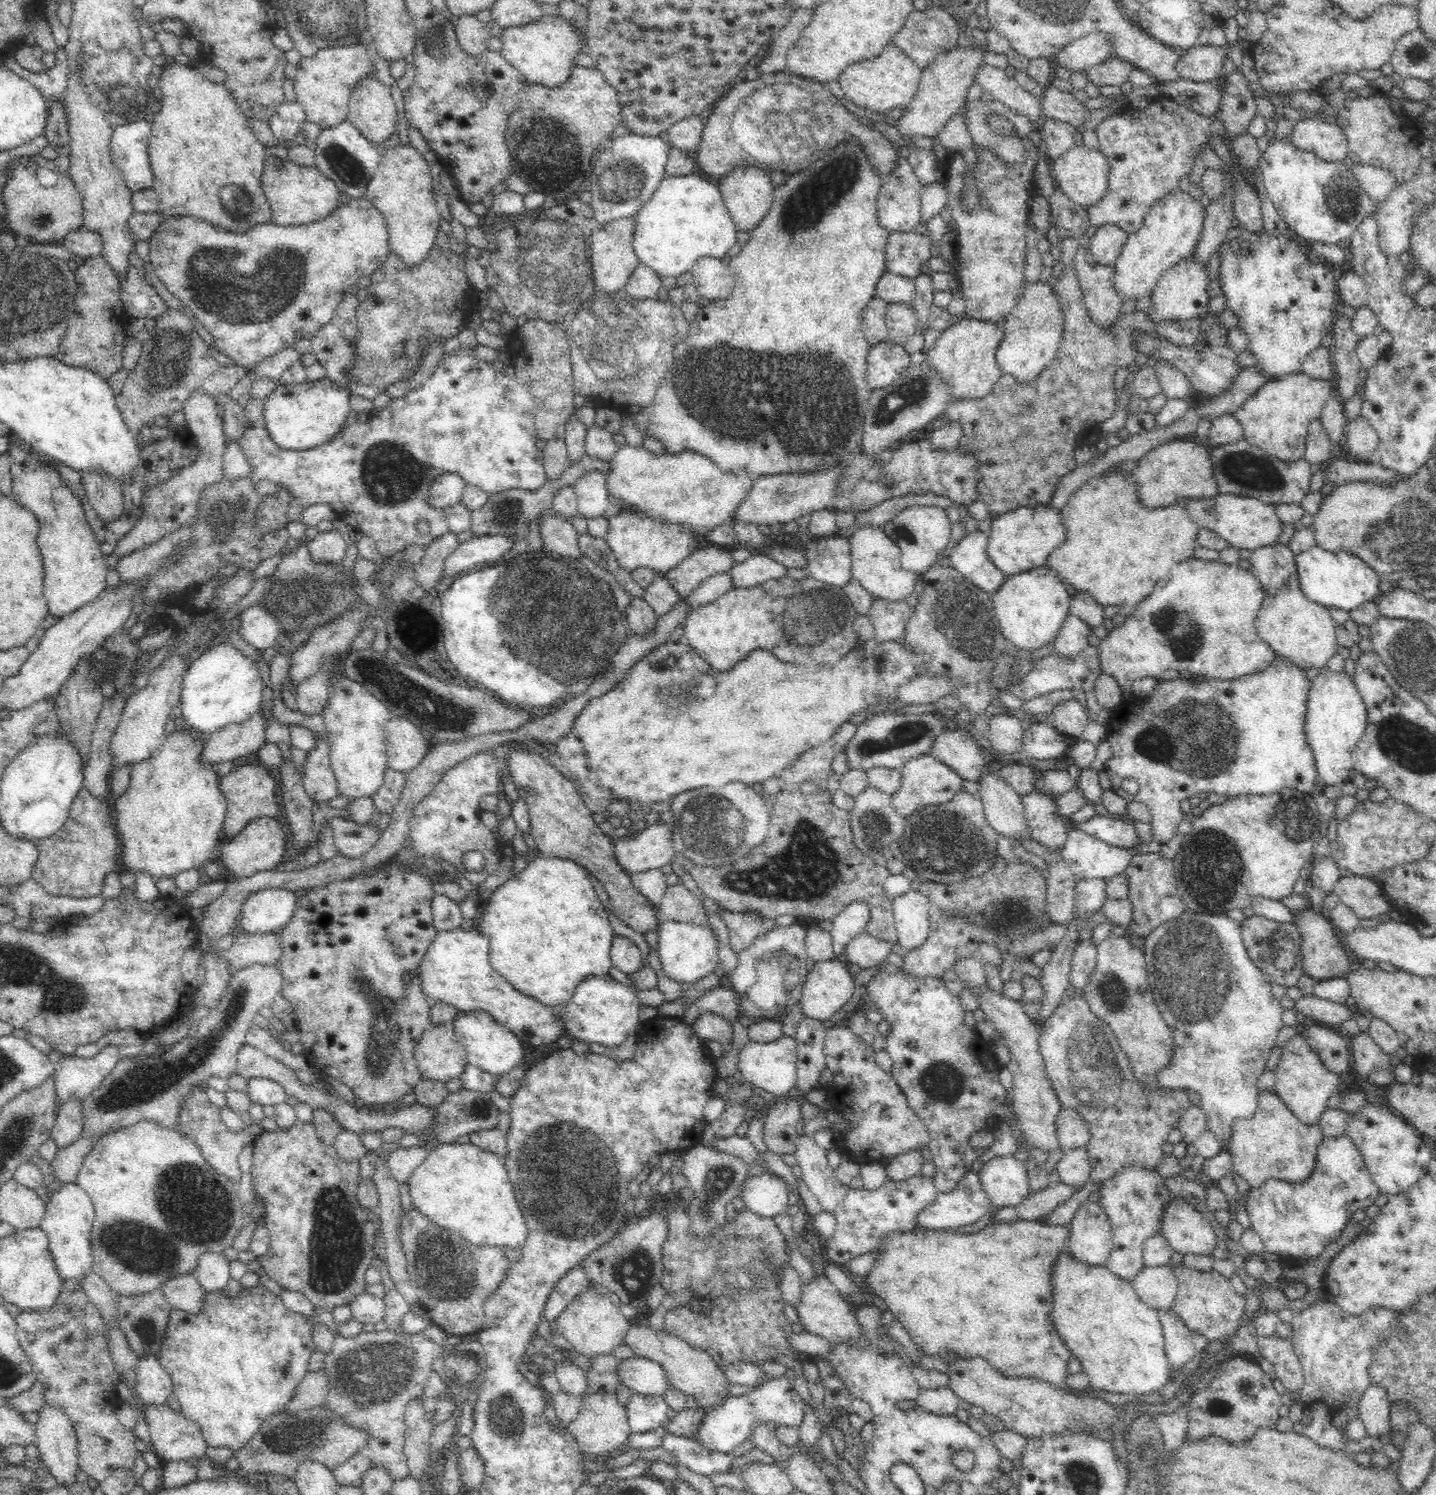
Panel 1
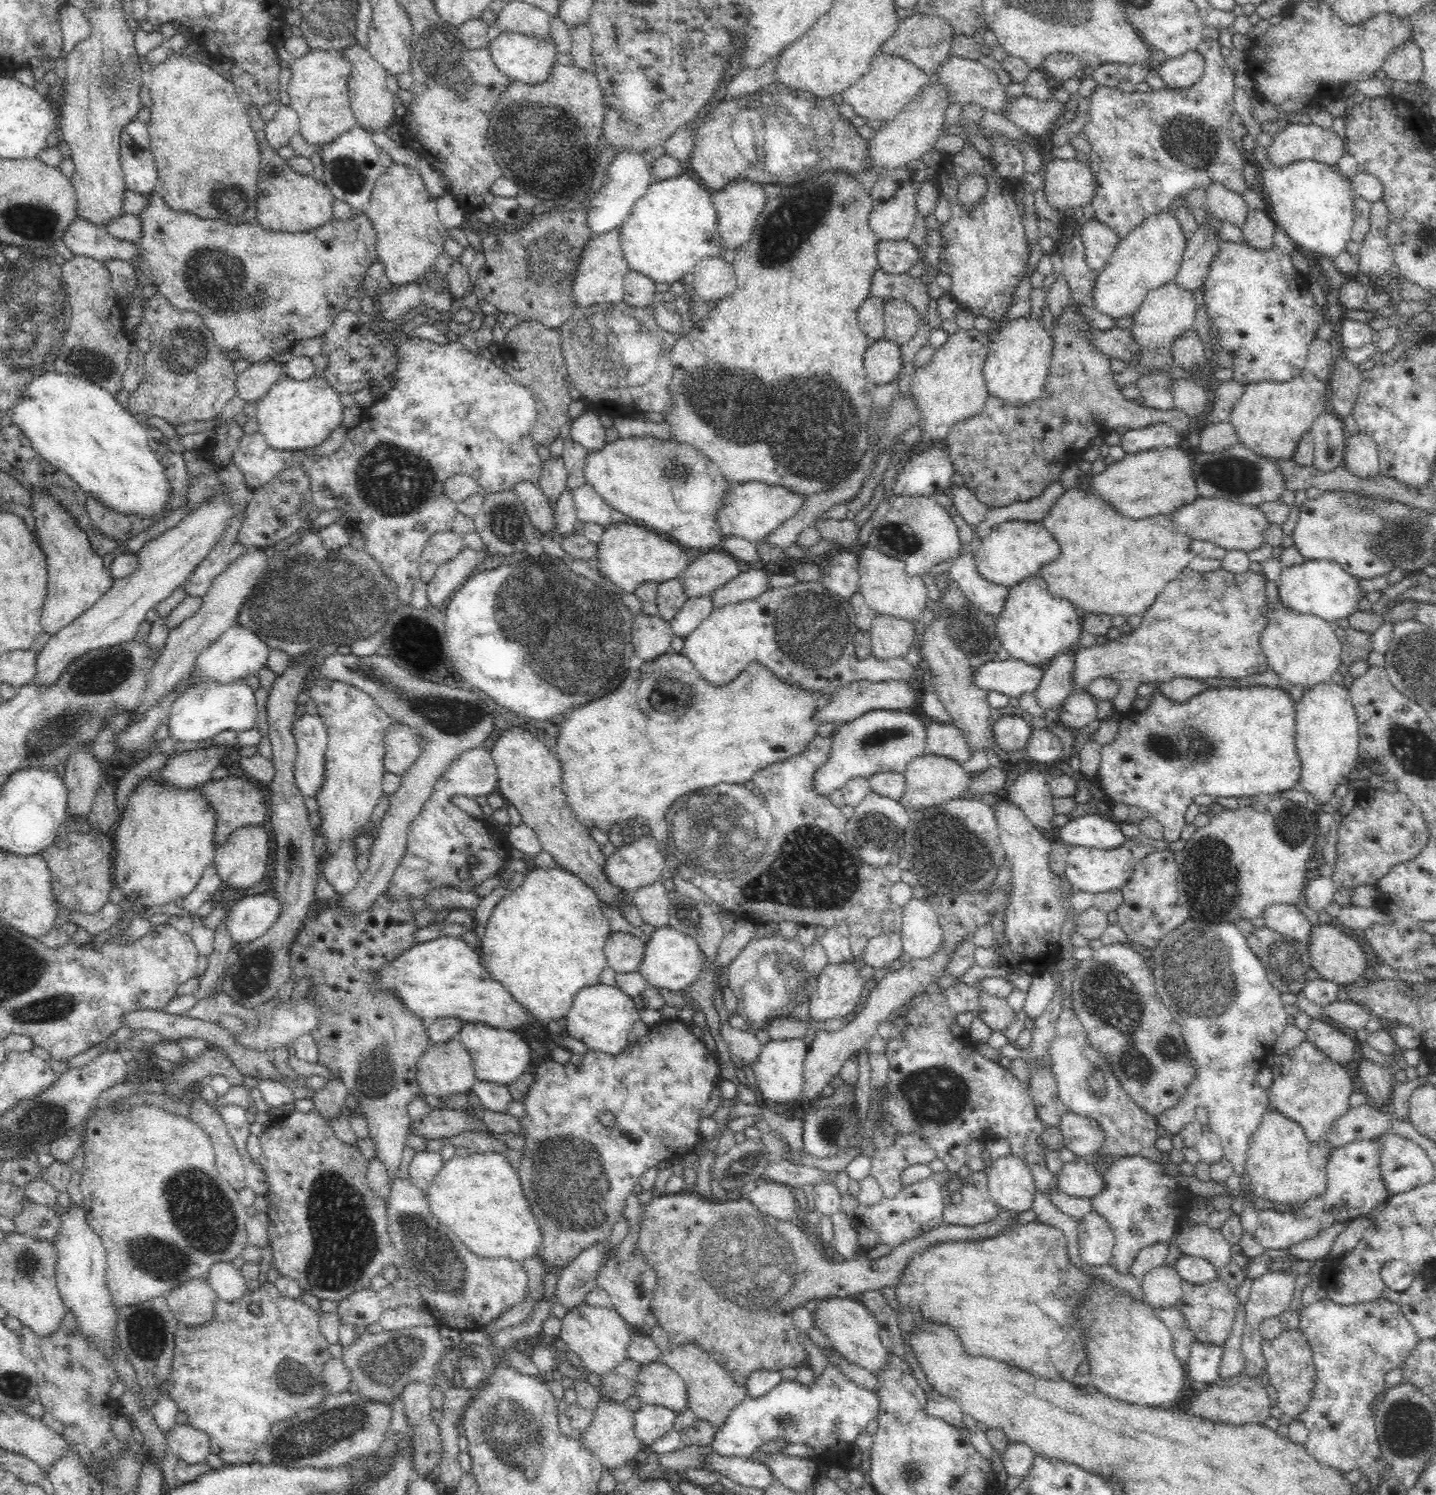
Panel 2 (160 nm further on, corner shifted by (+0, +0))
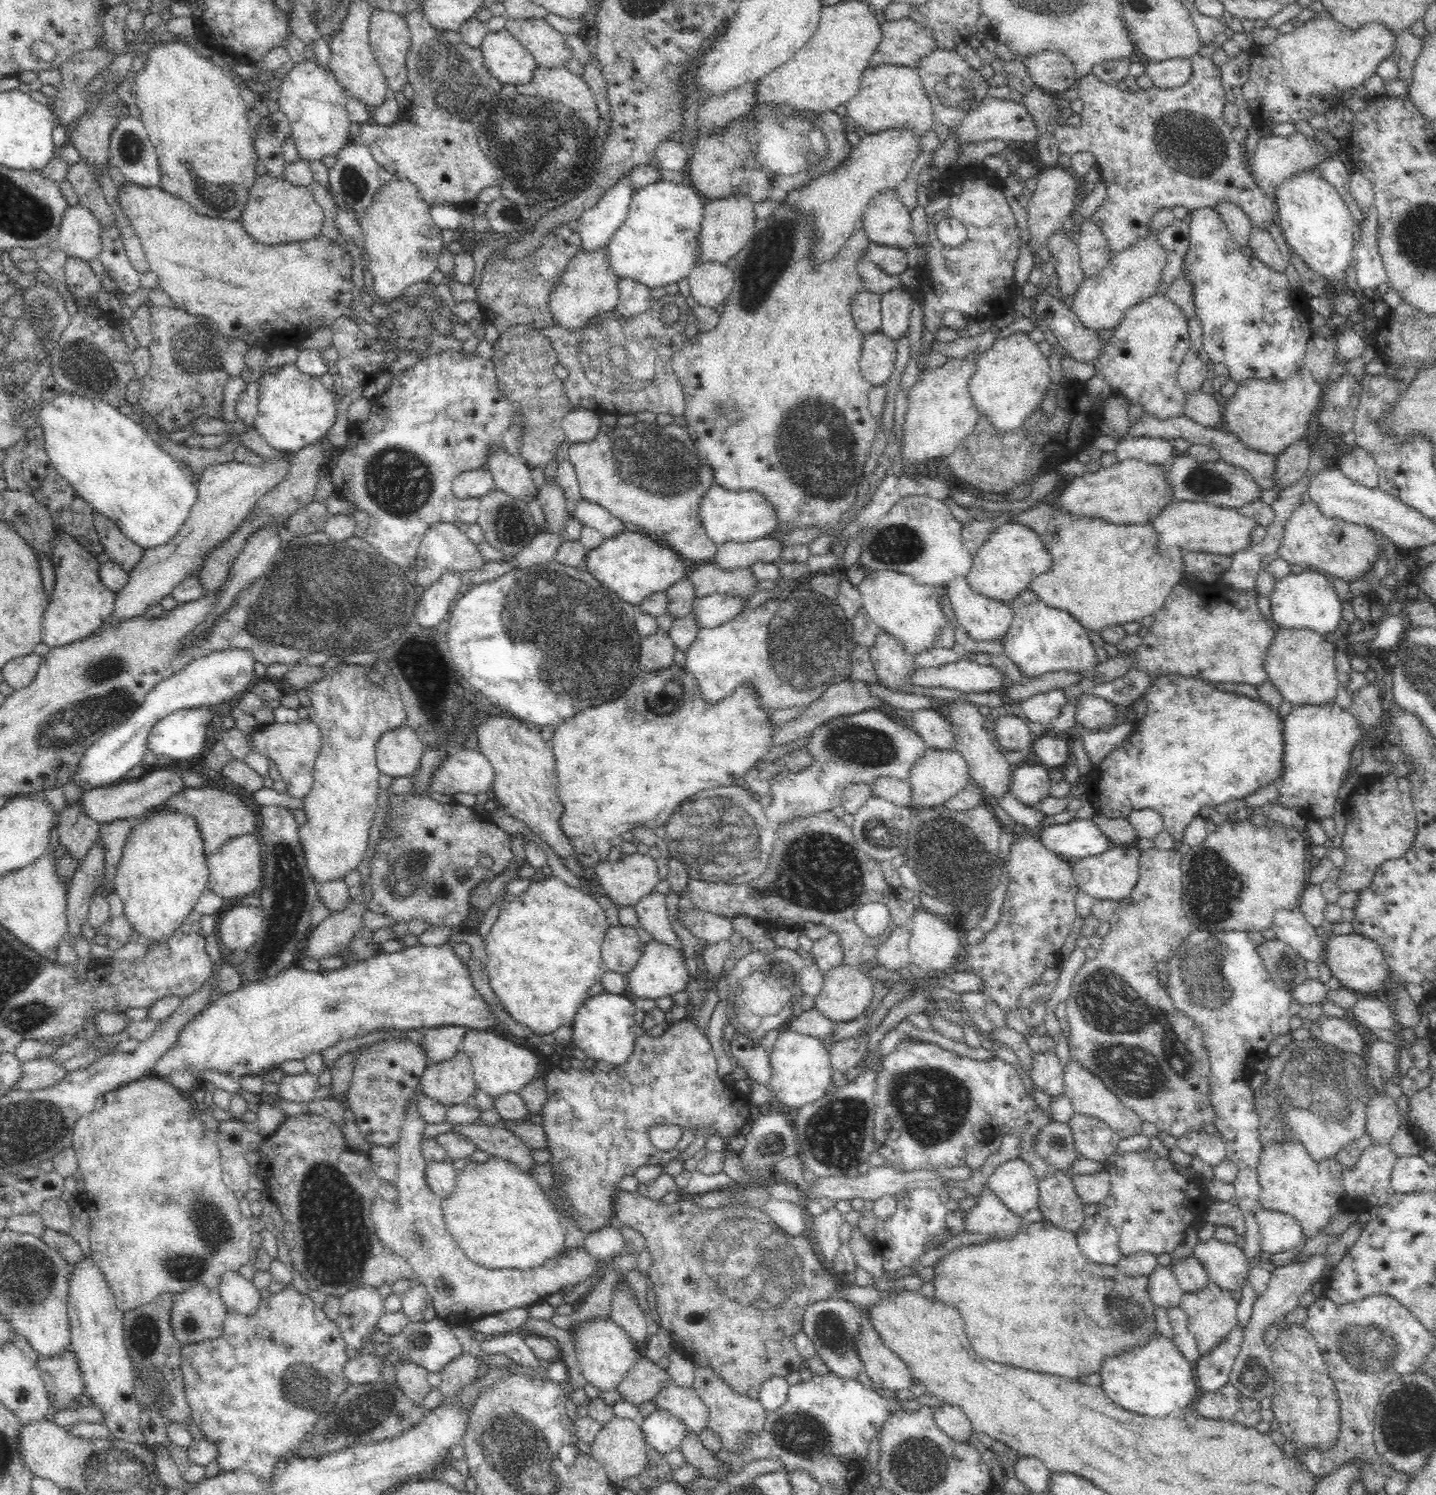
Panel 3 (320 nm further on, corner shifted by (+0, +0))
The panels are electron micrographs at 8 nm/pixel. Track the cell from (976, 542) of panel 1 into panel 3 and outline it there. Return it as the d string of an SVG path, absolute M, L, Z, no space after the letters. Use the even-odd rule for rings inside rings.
M958 576L958 578L950 580L946 590L952 610L957 618L957 623L964 628L970 638L974 640L1002 641L1013 619L1011 603L1006 604L1001 600L992 600L983 594L974 592L966 576Z

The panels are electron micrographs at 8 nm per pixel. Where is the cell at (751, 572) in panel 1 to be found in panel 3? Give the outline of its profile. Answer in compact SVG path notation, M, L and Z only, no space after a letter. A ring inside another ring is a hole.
M712 594L695 598L691 613L695 616L699 628L714 628L726 621L732 620L743 611L748 598L741 596L726 596L725 594Z

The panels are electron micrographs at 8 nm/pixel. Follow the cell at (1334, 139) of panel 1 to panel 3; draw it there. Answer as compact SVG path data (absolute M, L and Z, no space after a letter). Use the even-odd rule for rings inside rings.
M1296 131L1290 136L1277 136L1272 134L1271 136L1262 137L1258 140L1254 153L1245 154L1246 165L1255 183L1268 198L1274 199L1275 190L1278 188L1278 184L1282 184L1282 181L1305 169L1316 168L1322 159L1334 155L1321 142L1319 144L1314 144L1313 142L1314 139L1306 139L1306 136L1299 131Z

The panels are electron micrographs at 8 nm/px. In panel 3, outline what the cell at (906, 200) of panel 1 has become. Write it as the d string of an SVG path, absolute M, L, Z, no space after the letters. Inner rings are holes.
M896 188L880 192L863 213L863 227L869 242L892 248L916 247L911 211L900 201Z

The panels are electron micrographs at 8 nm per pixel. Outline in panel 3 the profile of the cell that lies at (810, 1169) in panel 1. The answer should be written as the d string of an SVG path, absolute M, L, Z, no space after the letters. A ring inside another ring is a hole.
M832 1207L821 1215L813 1216L812 1220L815 1248L825 1265L834 1271L834 1258L839 1255L841 1246L838 1228L844 1223L844 1216L837 1207Z

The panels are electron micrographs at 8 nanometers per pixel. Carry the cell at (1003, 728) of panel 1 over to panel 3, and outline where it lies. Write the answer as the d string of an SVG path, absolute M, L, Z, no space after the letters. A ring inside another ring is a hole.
M997 715L994 732L999 746L1004 746L1006 750L1020 750L1025 753L1031 749L1035 735L1026 723L1026 720L1015 715Z

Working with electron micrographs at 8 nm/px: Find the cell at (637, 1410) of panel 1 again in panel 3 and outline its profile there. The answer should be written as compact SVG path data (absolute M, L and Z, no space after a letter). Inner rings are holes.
M657 1409L639 1423L646 1443L659 1454L681 1451L682 1442L687 1436L687 1427L676 1416Z

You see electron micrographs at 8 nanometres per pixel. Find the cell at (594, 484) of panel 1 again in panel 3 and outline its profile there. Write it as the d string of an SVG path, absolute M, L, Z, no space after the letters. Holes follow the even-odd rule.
M582 499L575 507L572 517L578 518L583 526L597 530L604 538L610 538L625 531L623 520L617 519L597 502Z

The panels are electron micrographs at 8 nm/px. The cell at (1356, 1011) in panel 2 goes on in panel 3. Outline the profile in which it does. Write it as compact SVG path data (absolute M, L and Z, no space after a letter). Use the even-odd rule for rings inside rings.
M1359 998L1352 1008L1348 1009L1350 1020L1355 1020L1368 1028L1368 1030L1397 1031L1397 1022L1394 1019L1394 1011L1388 1002L1382 1002L1378 998Z

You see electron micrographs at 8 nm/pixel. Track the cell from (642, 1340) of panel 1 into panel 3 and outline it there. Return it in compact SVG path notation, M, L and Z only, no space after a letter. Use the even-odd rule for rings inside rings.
M695 1365L694 1375L693 1390L709 1411L707 1428L711 1429L722 1440L723 1450L743 1457L743 1454L739 1454L739 1451L745 1448L743 1446L745 1439L754 1437L755 1434L759 1434L763 1430L766 1421L765 1409L758 1399L754 1400L747 1395L734 1392L709 1366Z

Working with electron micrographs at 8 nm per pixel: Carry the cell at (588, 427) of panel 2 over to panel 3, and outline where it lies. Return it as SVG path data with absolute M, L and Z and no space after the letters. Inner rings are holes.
M573 407L572 412L564 416L561 428L564 430L566 442L586 443L598 436L601 426L601 413L584 407Z

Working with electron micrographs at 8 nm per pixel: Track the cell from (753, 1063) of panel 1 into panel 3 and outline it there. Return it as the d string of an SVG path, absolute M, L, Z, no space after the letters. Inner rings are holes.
M780 1030L779 1038L772 1052L770 1059L770 1087L773 1096L782 1104L790 1108L800 1108L808 1103L813 1103L824 1096L828 1090L832 1089L832 1065L830 1065L829 1047L824 1047L822 1040L812 1036L791 1032L790 1030Z

